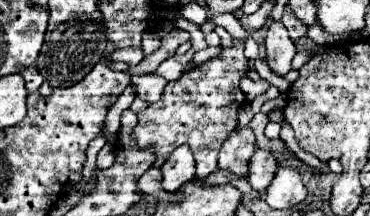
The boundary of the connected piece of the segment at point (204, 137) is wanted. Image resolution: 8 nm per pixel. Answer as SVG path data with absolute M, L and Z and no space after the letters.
M234 40L234 46L222 48L222 52L228 54L228 68L224 66L224 60L214 60L184 72L174 82L168 82L162 92L162 100L140 112L138 124L132 130L136 146L140 150L152 148L156 158L168 158L176 146L188 144L196 158L196 178L200 182L206 180L212 172L220 170L216 164L220 140L224 140L238 126L238 110L244 102L244 92L238 84L240 76L246 72L244 44Z

